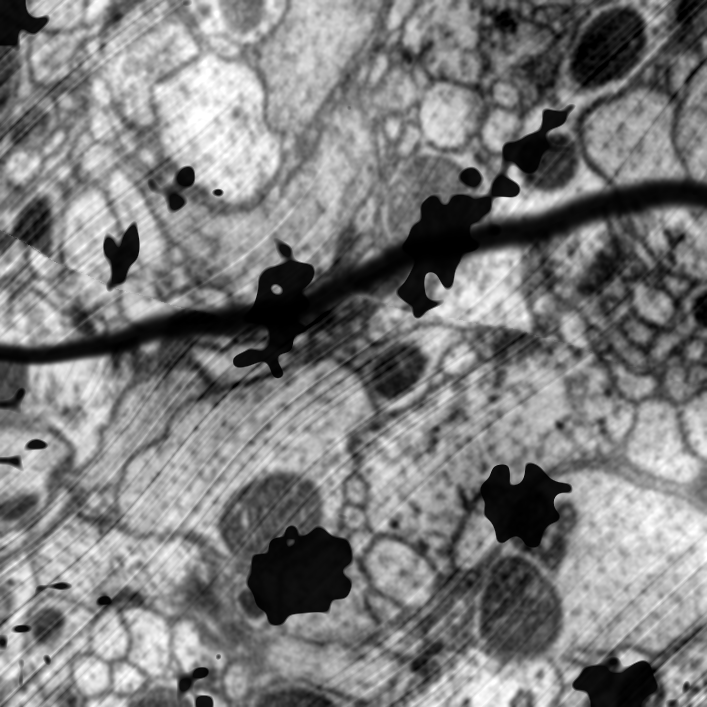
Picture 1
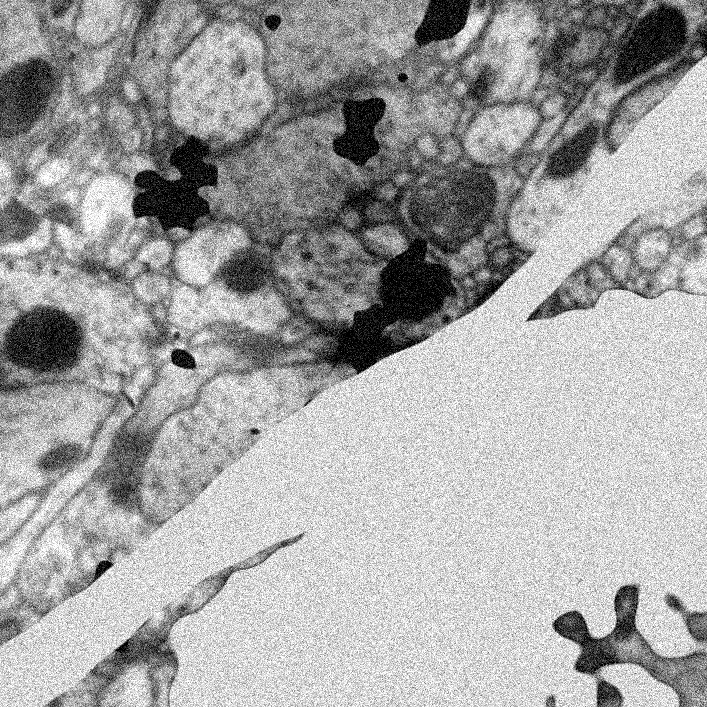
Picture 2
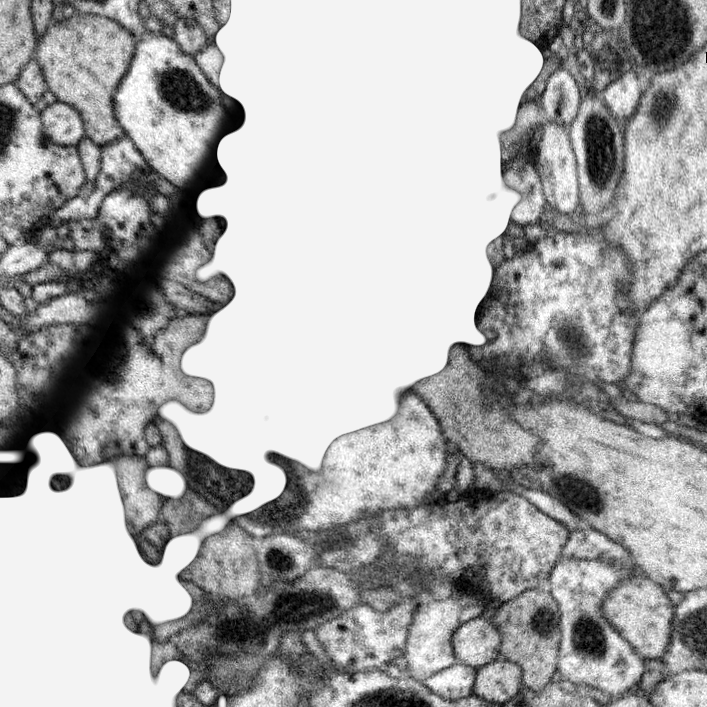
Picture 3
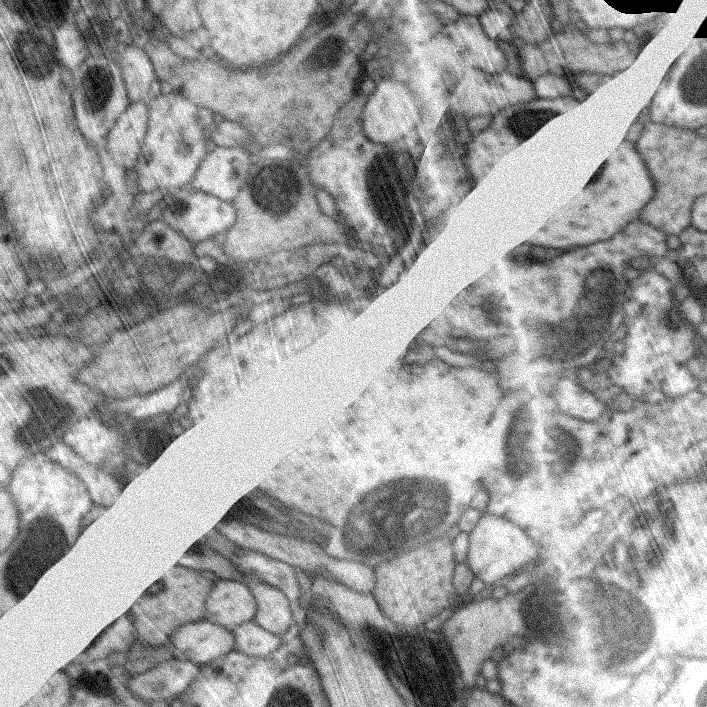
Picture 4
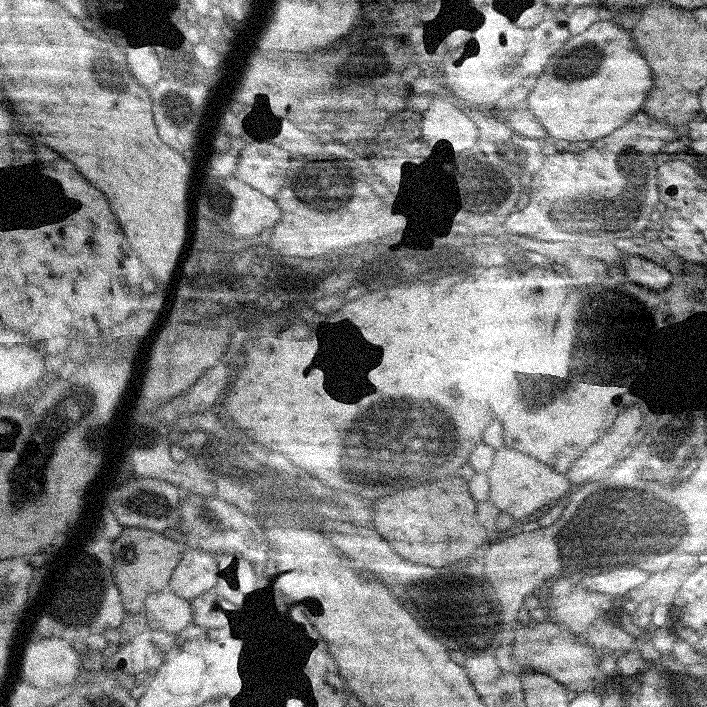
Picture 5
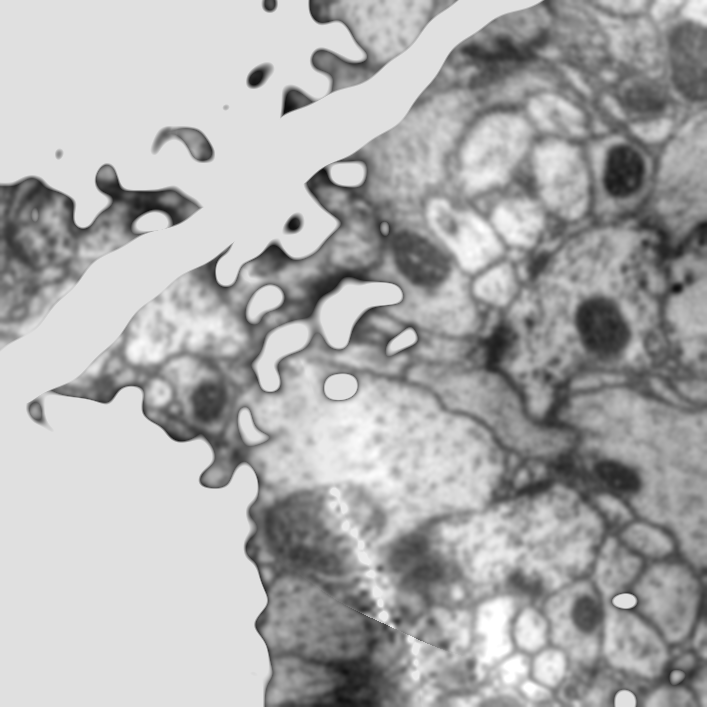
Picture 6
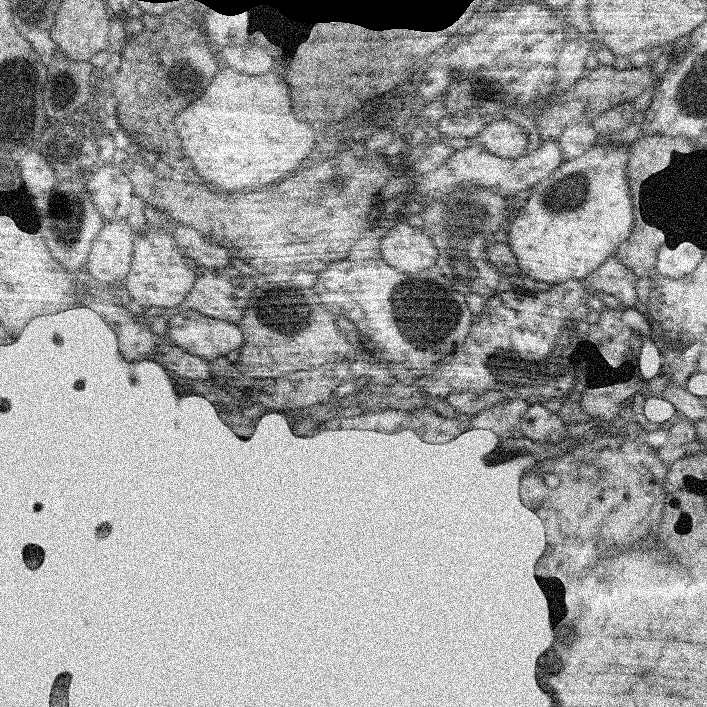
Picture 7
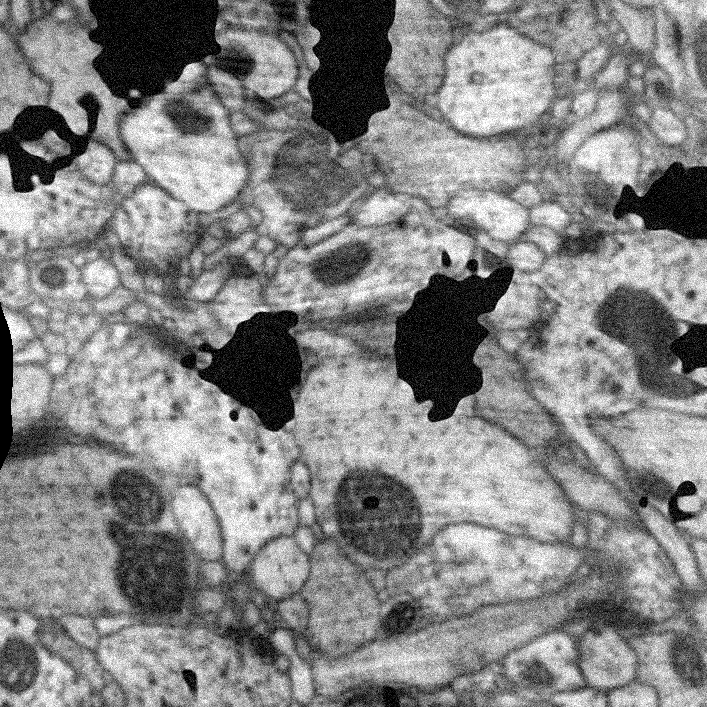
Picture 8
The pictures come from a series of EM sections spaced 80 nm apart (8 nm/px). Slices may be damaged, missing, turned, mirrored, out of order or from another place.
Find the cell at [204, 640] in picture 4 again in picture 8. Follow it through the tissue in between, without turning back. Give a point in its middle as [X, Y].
[637, 704]

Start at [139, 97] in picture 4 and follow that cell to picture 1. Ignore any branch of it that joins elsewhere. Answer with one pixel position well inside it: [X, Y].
[99, 157]

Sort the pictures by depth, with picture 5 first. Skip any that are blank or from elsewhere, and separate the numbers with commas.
5, 4, 7, 3, 6, 1, 2, 8

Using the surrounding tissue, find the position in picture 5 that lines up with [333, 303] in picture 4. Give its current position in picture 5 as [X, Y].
[409, 285]

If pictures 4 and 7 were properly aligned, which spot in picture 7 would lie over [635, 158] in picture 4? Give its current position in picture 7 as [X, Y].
[618, 182]

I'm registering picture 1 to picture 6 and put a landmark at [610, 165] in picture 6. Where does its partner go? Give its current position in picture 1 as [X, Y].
[51, 218]

